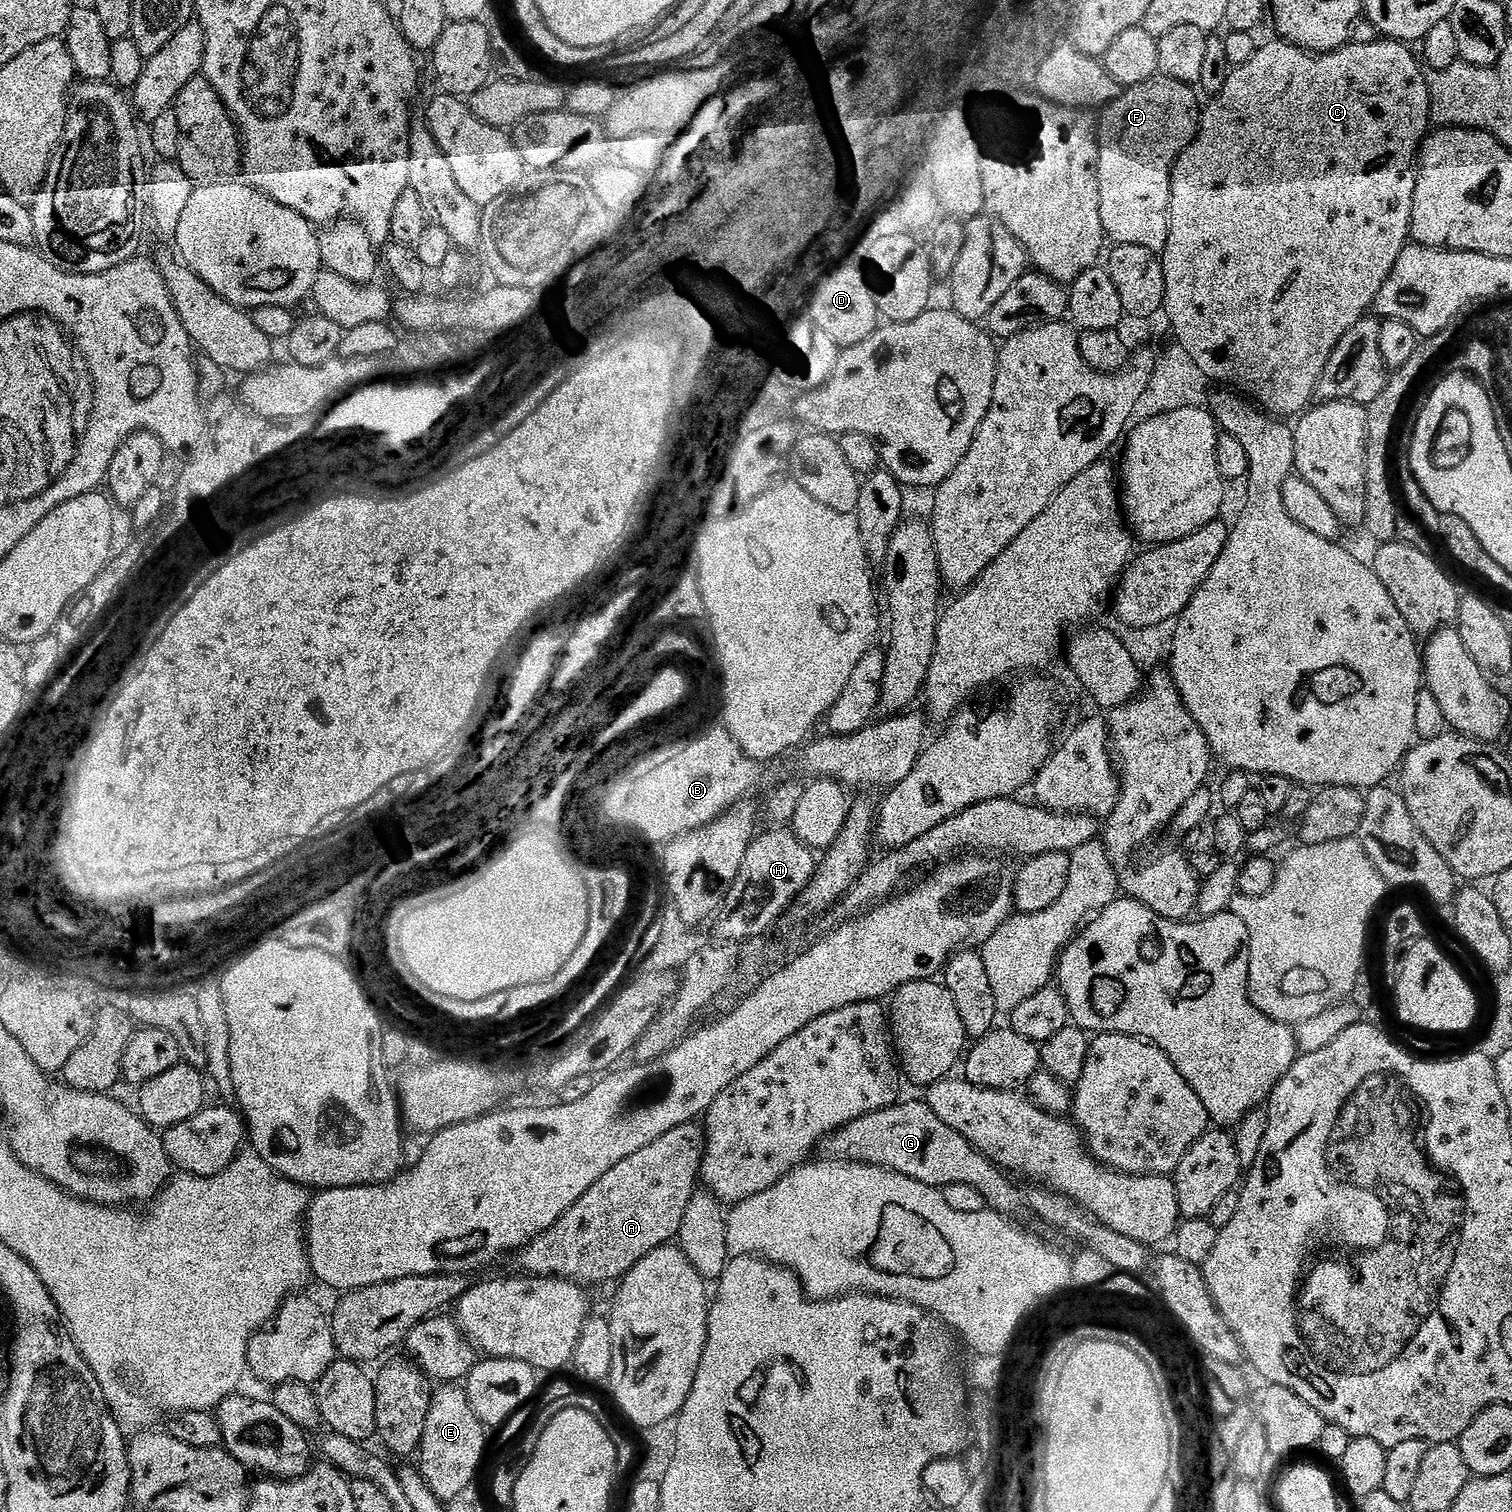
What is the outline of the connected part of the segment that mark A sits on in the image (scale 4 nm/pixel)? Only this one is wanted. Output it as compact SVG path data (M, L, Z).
M693 1122L662 1134L650 1146L630 1154L630 1158L622 1158L550 1230L538 1234L515 1253L519 1271L529 1276L558 1276L585 1285L619 1281L646 1254L671 1245L679 1237L686 1206L690 1206L690 1198L698 1190L705 1151L705 1129Z

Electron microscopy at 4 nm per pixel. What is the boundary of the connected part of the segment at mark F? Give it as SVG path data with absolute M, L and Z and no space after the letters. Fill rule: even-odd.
M1159 74L1140 85L1125 87L1117 100L1103 109L1098 120L1098 186L1104 234L1113 245L1146 246L1146 250L1163 253L1168 241L1172 168L1184 149L1191 146L1200 126L1202 104L1196 101L1196 94L1198 92L1193 85Z

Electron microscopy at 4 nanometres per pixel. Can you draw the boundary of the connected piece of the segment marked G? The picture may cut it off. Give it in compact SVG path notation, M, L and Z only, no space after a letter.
M912 1100L909 1104L897 1102L891 1104L889 1108L878 1110L874 1114L866 1114L846 1126L842 1126L837 1132L827 1137L827 1155L838 1160L854 1160L861 1164L873 1164L876 1168L891 1168L893 1172L902 1174L906 1178L914 1178L914 1182L922 1182L931 1188L943 1189L946 1186L954 1186L954 1182L963 1182L965 1186L974 1186L986 1198L988 1208L991 1211L1002 1214L1003 1216L1019 1217L1020 1207L1023 1209L1026 1204L1026 1196L1015 1184L1013 1177L1005 1169L995 1165L991 1160L987 1160L979 1150L958 1130L946 1126L934 1110L930 1110L927 1102L920 1104Z

